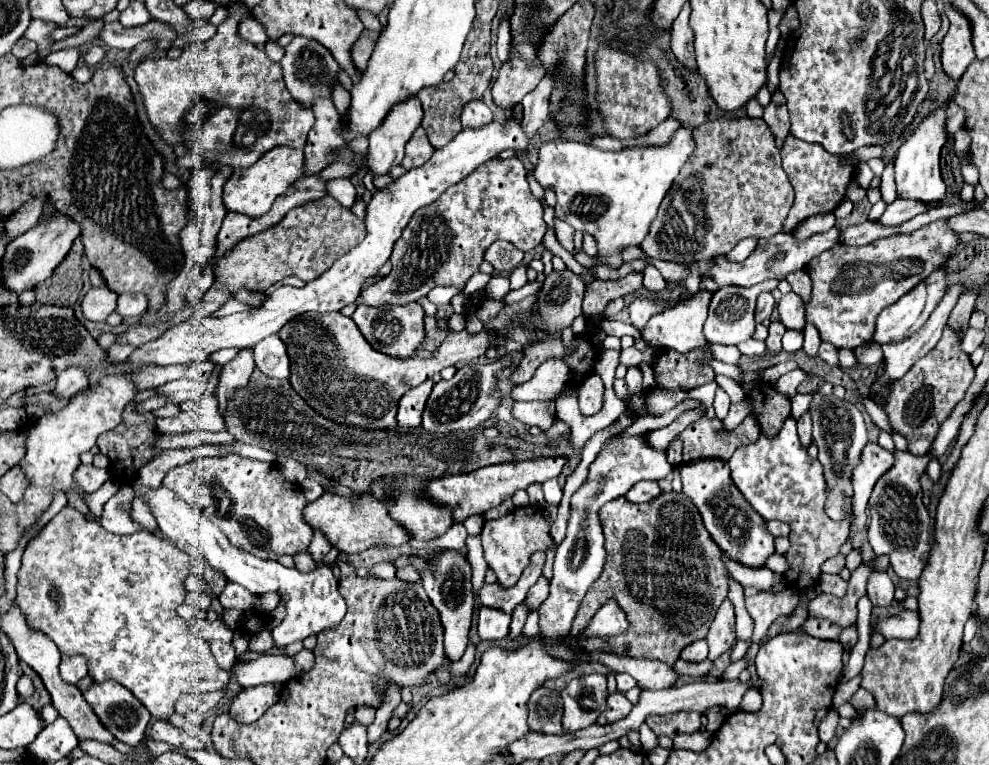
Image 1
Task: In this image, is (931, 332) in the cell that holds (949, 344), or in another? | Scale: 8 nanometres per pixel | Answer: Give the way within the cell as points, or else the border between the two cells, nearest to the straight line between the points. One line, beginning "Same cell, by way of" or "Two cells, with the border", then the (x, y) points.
Two cells, with the border (883, 396), (886, 395), (888, 383), (901, 379), (921, 358), (924, 358), (931, 352), (939, 343), (945, 326), (948, 325)

